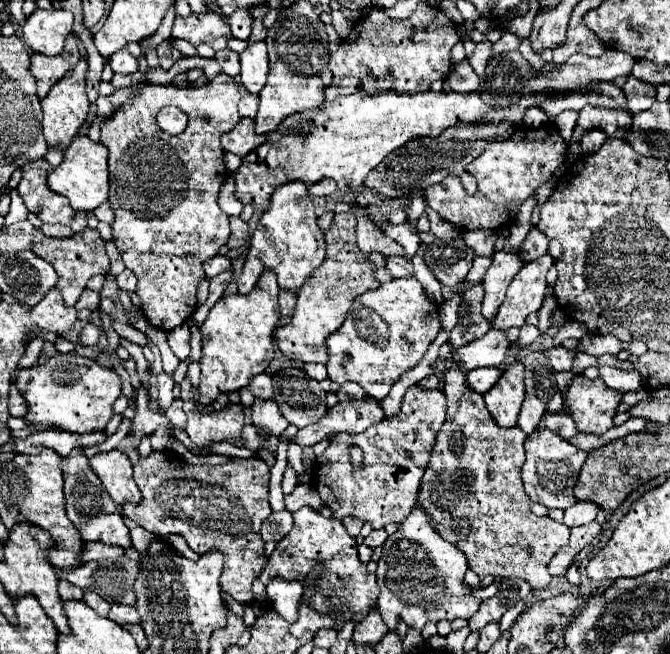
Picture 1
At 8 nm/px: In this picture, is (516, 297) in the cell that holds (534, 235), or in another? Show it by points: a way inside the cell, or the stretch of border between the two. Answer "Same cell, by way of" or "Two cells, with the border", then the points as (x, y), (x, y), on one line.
Two cells, with the border (523, 265), (528, 265), (528, 263), (535, 262), (536, 259), (542, 258), (544, 255), (548, 254)

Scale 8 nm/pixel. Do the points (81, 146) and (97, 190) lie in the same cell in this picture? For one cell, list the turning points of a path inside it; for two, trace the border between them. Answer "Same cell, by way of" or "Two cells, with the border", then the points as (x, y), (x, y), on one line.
Same cell, by way of (81, 169)

